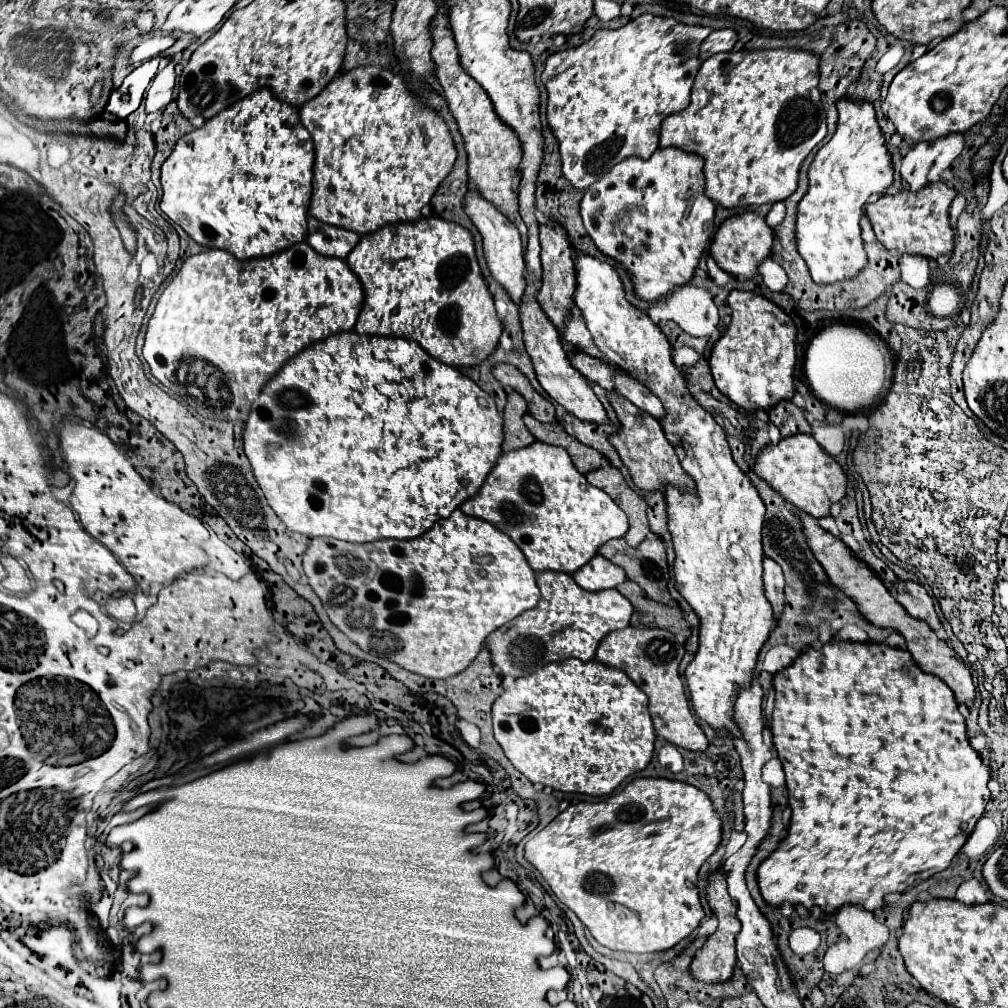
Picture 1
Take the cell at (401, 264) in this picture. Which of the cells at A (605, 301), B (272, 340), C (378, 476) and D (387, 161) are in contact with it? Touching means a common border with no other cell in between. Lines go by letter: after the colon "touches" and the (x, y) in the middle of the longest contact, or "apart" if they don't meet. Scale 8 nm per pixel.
A: apart
B: touches (361, 289)
C: touches (408, 339)
D: touches (391, 224)

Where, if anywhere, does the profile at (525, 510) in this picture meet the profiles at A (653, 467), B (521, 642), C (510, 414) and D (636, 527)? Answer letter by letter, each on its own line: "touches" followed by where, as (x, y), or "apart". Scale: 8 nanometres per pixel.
A: apart
B: touches (575, 580)
C: touches (519, 448)
D: touches (612, 500)

